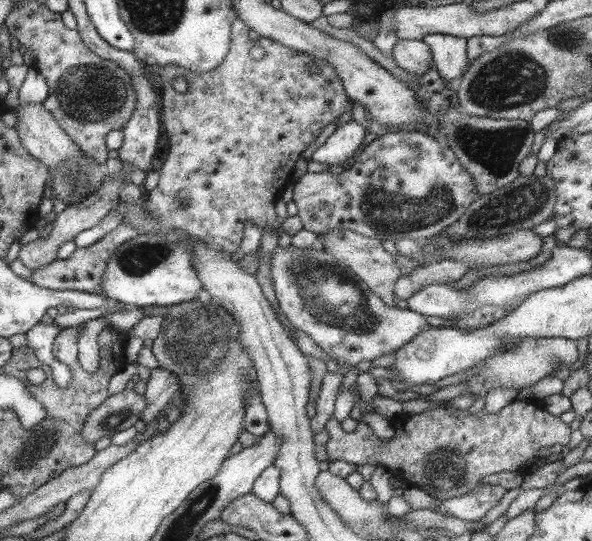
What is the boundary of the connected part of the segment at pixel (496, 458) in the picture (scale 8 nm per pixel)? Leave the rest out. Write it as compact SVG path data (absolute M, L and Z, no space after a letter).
M518 399L492 415L487 414L485 408L477 414L469 414L465 409L453 407L437 407L417 413L403 426L403 440L395 440L394 437L377 440L373 438L369 425L361 419L353 432L345 432L334 416L324 429L330 436L326 442L329 462L345 460L357 466L384 466L393 475L409 480L440 501L467 494L489 474L516 471L541 448L555 444L567 446L572 432L569 423L561 421L561 417Z

